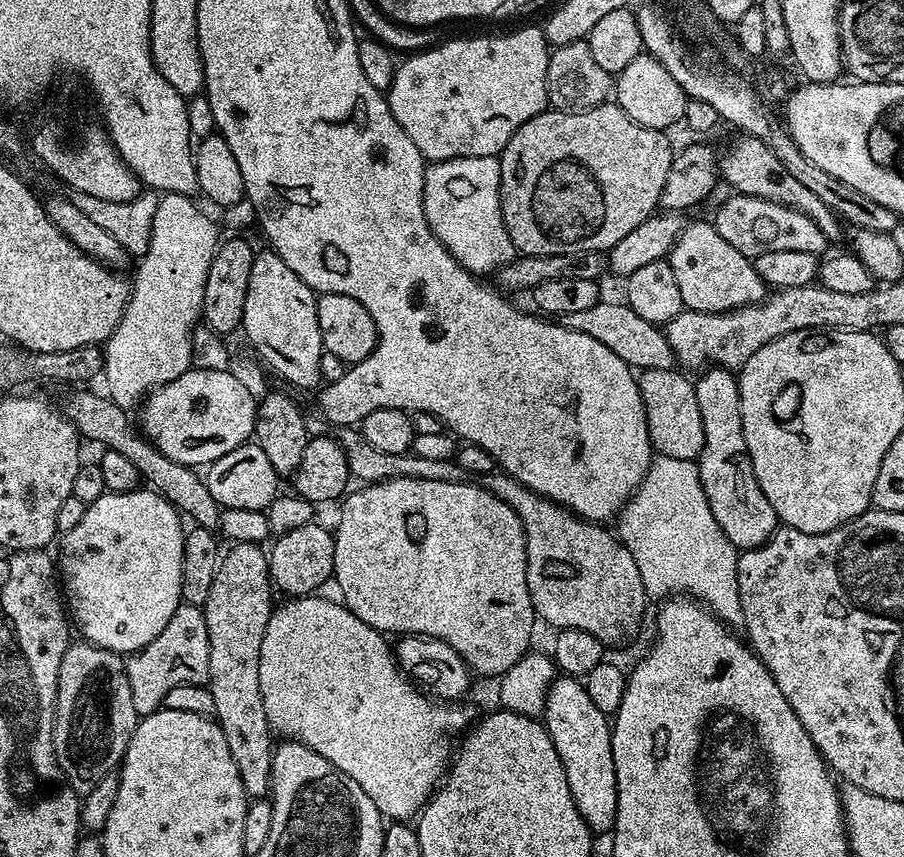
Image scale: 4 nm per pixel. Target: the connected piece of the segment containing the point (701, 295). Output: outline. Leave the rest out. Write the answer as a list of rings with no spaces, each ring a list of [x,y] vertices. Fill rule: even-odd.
[[[704,220],[685,223],[666,259],[670,270],[674,270],[682,302],[689,312],[728,312],[732,308],[758,304],[766,295],[766,285],[755,263],[734,250],[734,246],[718,234],[715,223],[708,221],[707,224]]]

